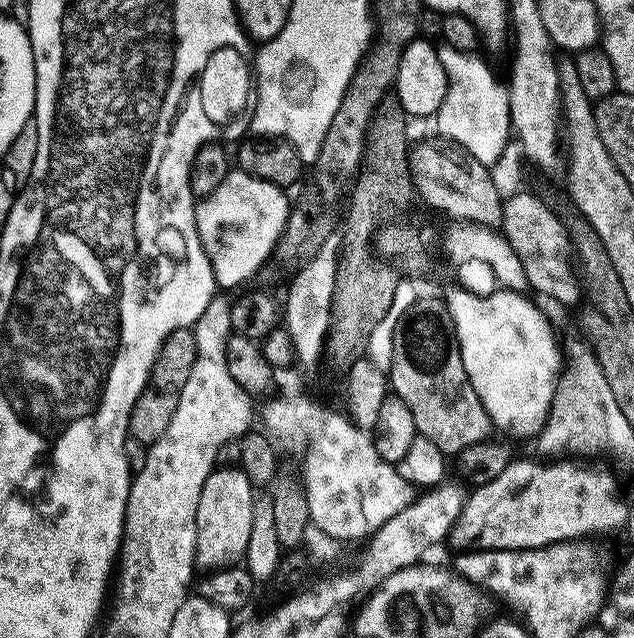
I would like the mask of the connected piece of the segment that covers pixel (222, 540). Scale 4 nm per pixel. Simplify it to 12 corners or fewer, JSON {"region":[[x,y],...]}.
{"region":[[221,465],[203,481],[196,562],[236,564],[251,541],[255,488]]}

